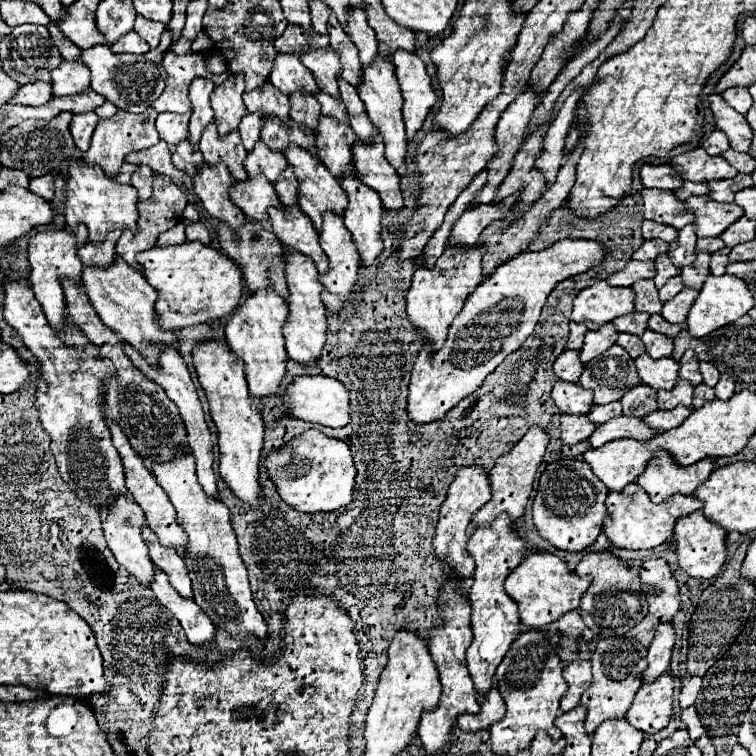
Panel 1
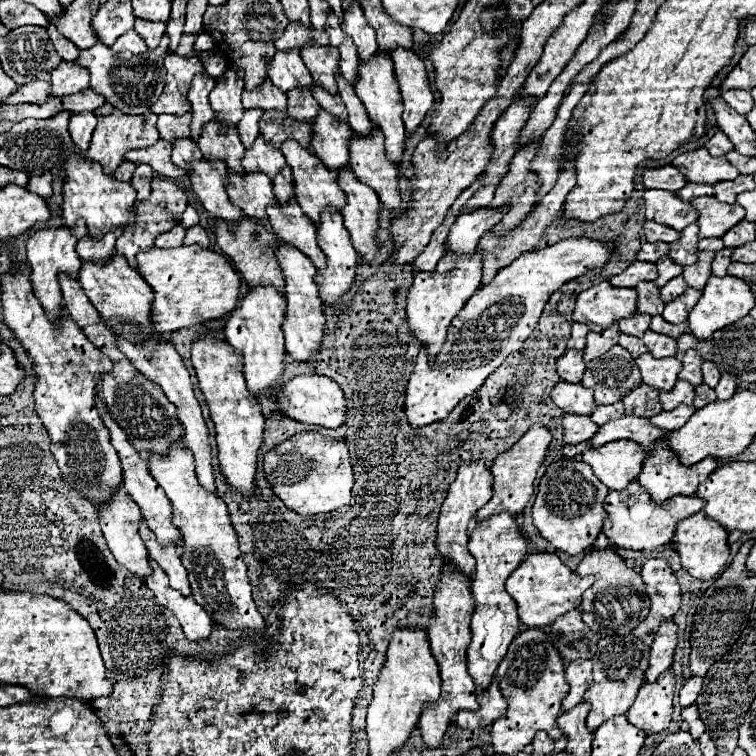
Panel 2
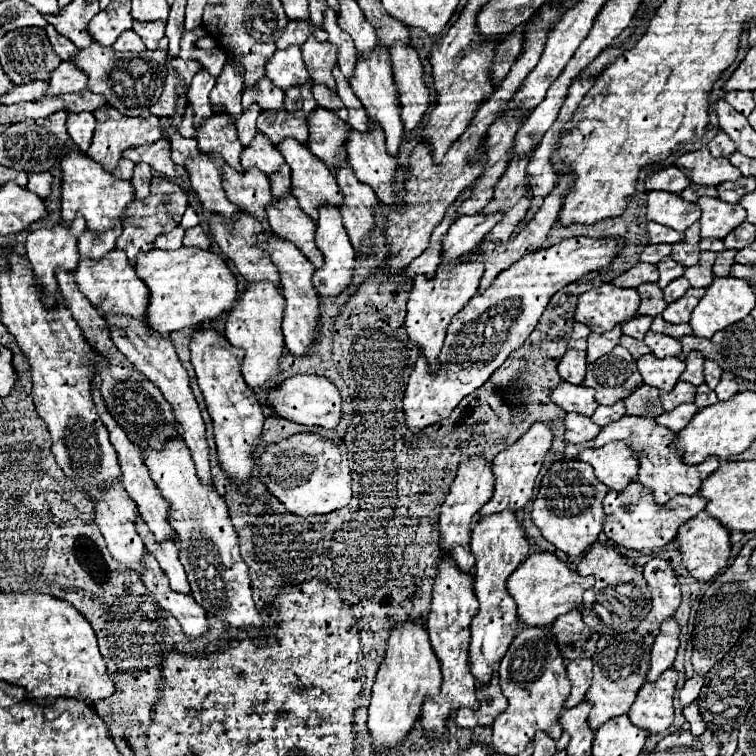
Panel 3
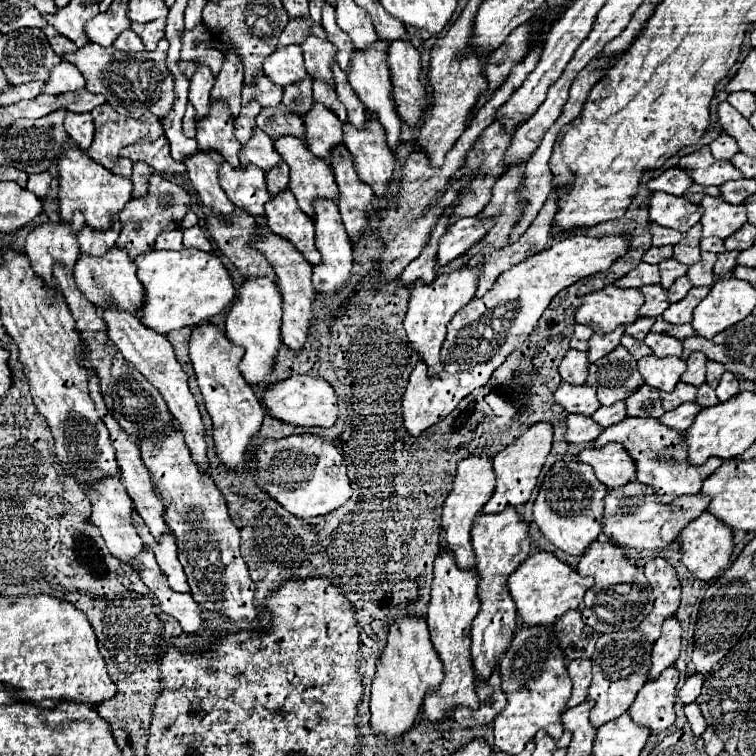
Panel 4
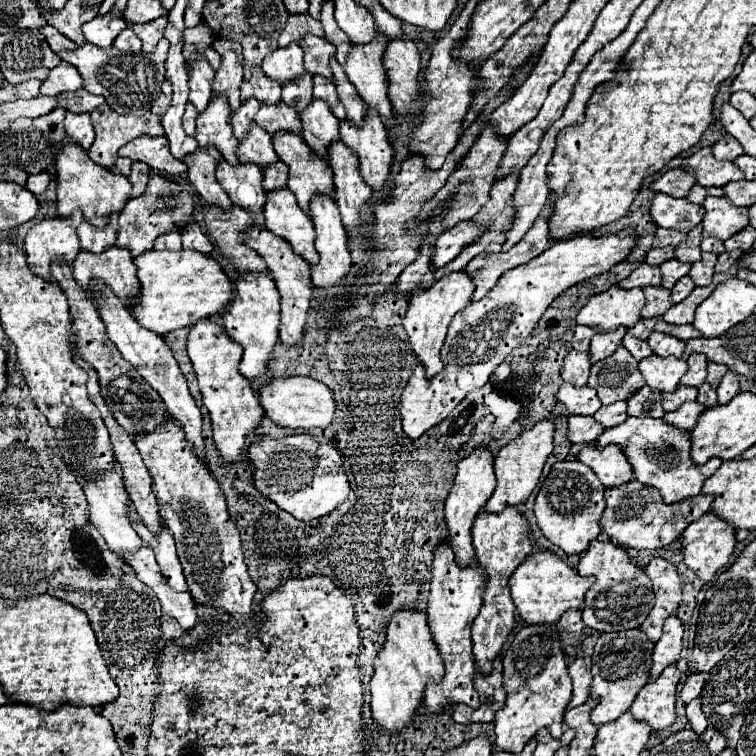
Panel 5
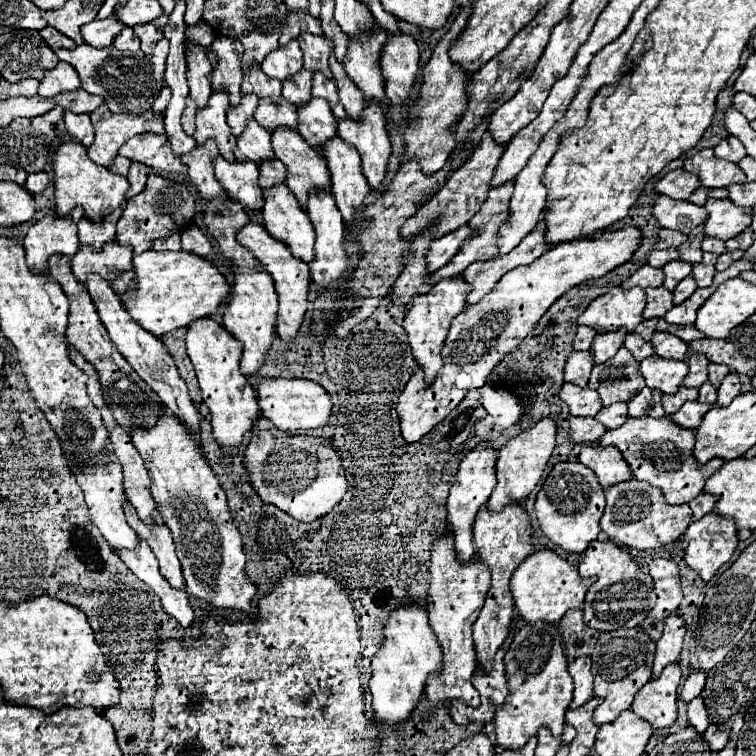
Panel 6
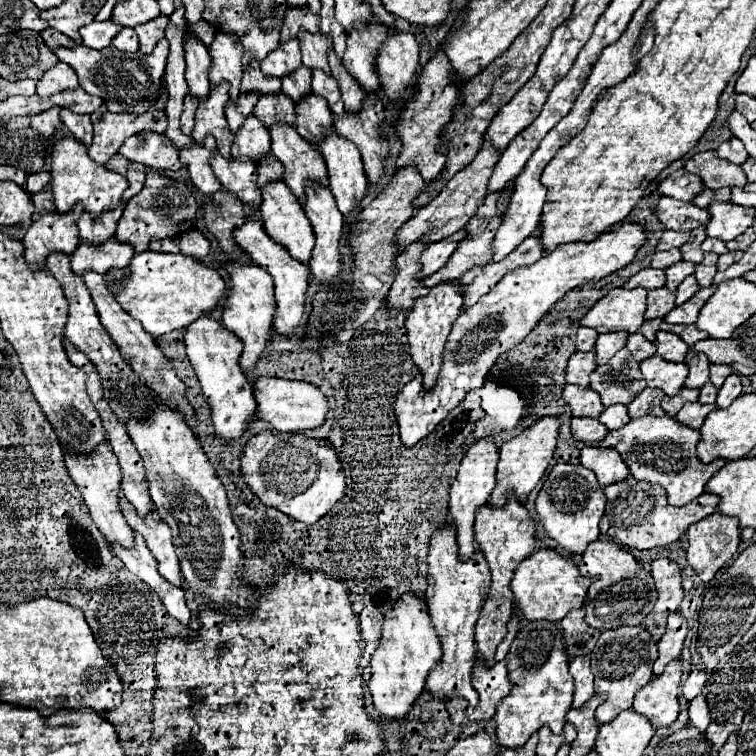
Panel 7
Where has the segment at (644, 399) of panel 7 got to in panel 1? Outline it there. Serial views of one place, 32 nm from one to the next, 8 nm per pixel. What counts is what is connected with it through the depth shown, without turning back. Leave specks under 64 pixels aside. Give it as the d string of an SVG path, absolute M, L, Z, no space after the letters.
M638 384L638 386L630 388L622 396L620 402L622 402L622 414L626 414L626 416L646 416L646 414L658 410L656 390L646 384Z

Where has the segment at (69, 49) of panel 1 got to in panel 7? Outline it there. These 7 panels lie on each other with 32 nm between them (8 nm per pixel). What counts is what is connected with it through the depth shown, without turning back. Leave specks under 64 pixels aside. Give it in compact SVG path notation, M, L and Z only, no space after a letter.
M54 28L42 30L40 36L42 36L42 40L46 42L46 46L52 48L52 50L56 50L56 48L60 48L60 46L64 46L64 48L74 48L74 46L76 46L76 42L74 42L72 38L64 36L62 32L56 32Z

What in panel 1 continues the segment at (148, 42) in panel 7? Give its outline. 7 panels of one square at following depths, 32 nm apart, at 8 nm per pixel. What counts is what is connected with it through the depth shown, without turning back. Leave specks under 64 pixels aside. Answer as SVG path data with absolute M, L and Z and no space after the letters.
M138 16L138 18L136 18L136 24L134 24L134 30L136 30L152 48L158 46L160 34L162 34L164 28L166 28L166 24L162 24L162 22L152 22L152 20L142 20L142 16Z

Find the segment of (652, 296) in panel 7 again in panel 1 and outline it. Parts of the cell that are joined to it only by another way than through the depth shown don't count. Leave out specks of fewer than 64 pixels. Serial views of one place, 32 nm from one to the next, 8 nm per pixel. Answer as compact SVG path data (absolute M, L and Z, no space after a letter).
M638 280L636 284L632 284L632 288L636 294L634 310L648 312L648 314L656 314L662 310L662 302L658 298L658 290L652 280Z

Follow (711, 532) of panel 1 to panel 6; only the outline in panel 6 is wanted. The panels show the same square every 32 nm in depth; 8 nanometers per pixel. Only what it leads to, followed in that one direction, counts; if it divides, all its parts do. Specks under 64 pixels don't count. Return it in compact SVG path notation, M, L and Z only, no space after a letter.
M714 512L688 526L684 540L688 542L684 560L704 582L708 582L720 566L730 562L738 546L734 522Z

